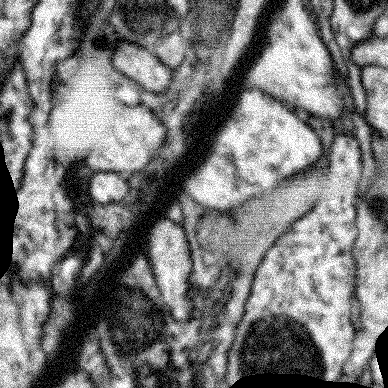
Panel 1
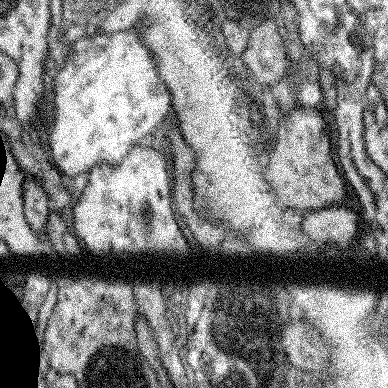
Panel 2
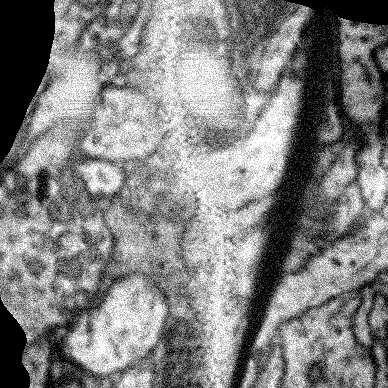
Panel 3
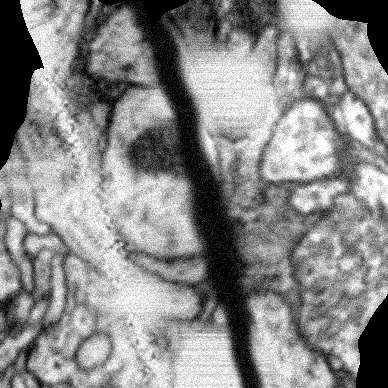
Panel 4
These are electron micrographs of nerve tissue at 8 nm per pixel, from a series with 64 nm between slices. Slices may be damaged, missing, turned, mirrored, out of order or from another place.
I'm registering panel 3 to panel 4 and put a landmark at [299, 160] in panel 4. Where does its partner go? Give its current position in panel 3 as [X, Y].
[107, 135]

